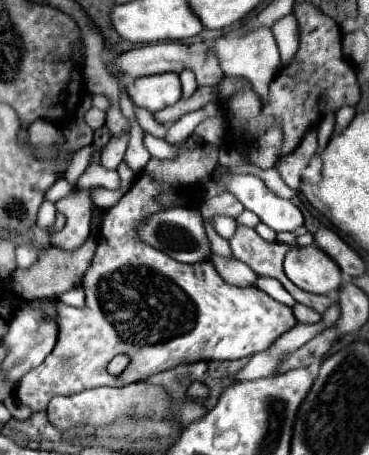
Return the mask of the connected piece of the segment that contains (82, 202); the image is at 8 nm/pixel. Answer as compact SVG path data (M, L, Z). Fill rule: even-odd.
M78 189L74 195L64 197L56 203L56 209L66 217L66 225L62 231L51 236L54 247L64 247L64 249L76 249L84 243L86 235L90 233L90 191L88 189Z

